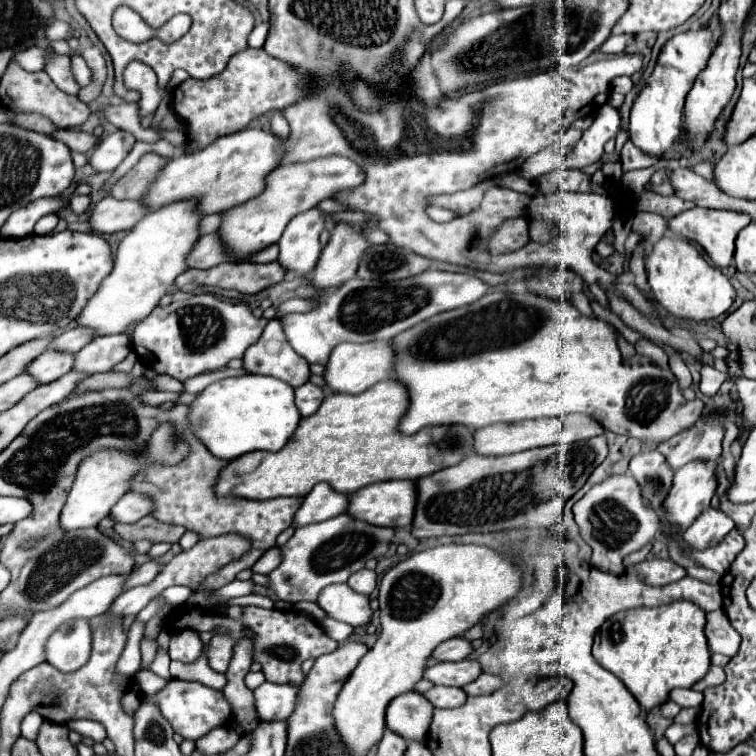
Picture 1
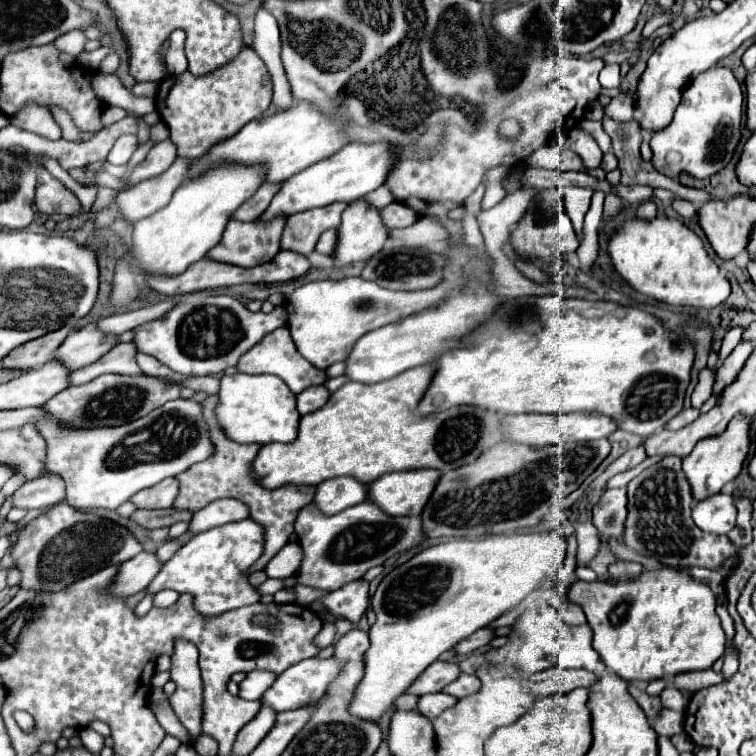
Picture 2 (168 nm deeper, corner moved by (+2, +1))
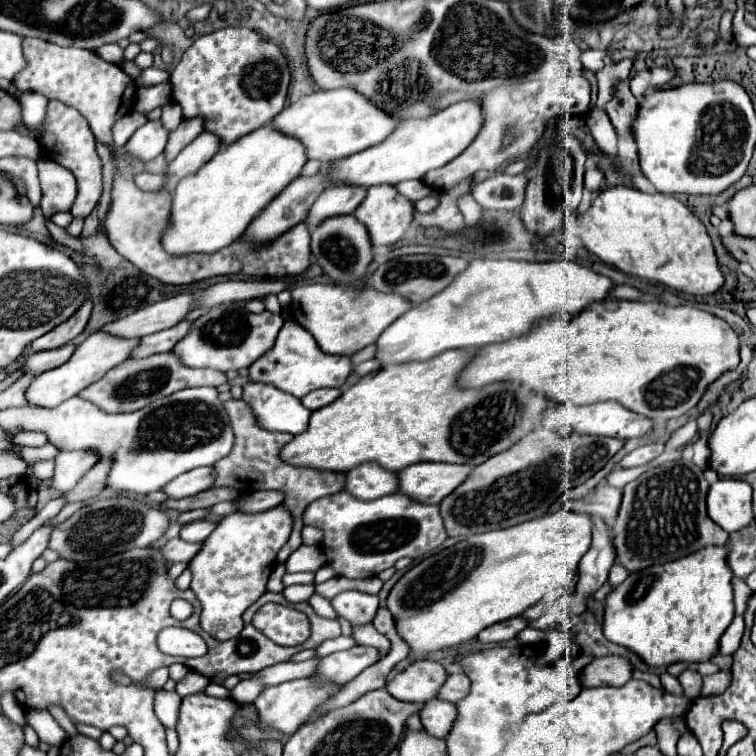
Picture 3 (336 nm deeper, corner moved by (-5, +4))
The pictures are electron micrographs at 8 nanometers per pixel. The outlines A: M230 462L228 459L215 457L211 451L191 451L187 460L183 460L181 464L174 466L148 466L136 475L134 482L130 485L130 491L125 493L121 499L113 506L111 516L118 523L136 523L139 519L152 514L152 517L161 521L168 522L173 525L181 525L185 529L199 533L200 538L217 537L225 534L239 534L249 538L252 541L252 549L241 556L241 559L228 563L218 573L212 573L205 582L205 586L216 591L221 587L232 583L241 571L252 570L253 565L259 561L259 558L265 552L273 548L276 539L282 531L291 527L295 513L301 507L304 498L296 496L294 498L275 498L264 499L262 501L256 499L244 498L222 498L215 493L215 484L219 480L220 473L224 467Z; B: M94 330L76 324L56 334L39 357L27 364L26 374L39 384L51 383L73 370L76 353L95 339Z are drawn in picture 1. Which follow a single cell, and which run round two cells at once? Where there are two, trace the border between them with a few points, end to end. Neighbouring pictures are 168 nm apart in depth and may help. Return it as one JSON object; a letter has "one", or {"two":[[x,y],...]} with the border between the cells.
{"A":{"two":[[130,490],[146,493],[153,500],[152,513]]},"B":{"two":[[49,348],[72,351],[75,354]]}}

